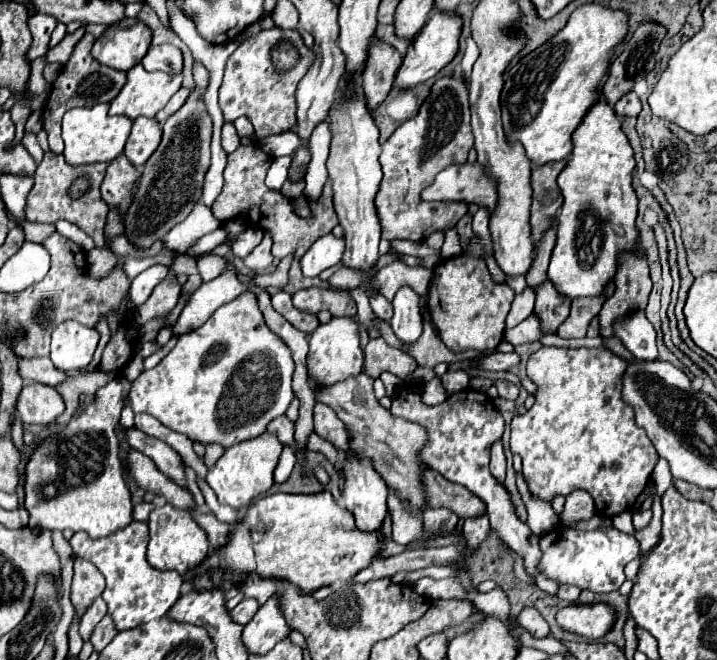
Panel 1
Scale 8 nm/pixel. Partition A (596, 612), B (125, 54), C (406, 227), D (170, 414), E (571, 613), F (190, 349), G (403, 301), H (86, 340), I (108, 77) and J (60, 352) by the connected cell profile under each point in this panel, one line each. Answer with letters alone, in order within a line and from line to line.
A E
B
C
D F
G
H J
I

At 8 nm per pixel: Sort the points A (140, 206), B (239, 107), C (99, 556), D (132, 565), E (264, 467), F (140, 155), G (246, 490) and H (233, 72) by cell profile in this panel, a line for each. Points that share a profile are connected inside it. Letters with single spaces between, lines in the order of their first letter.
A
B H
C D
E G
F

